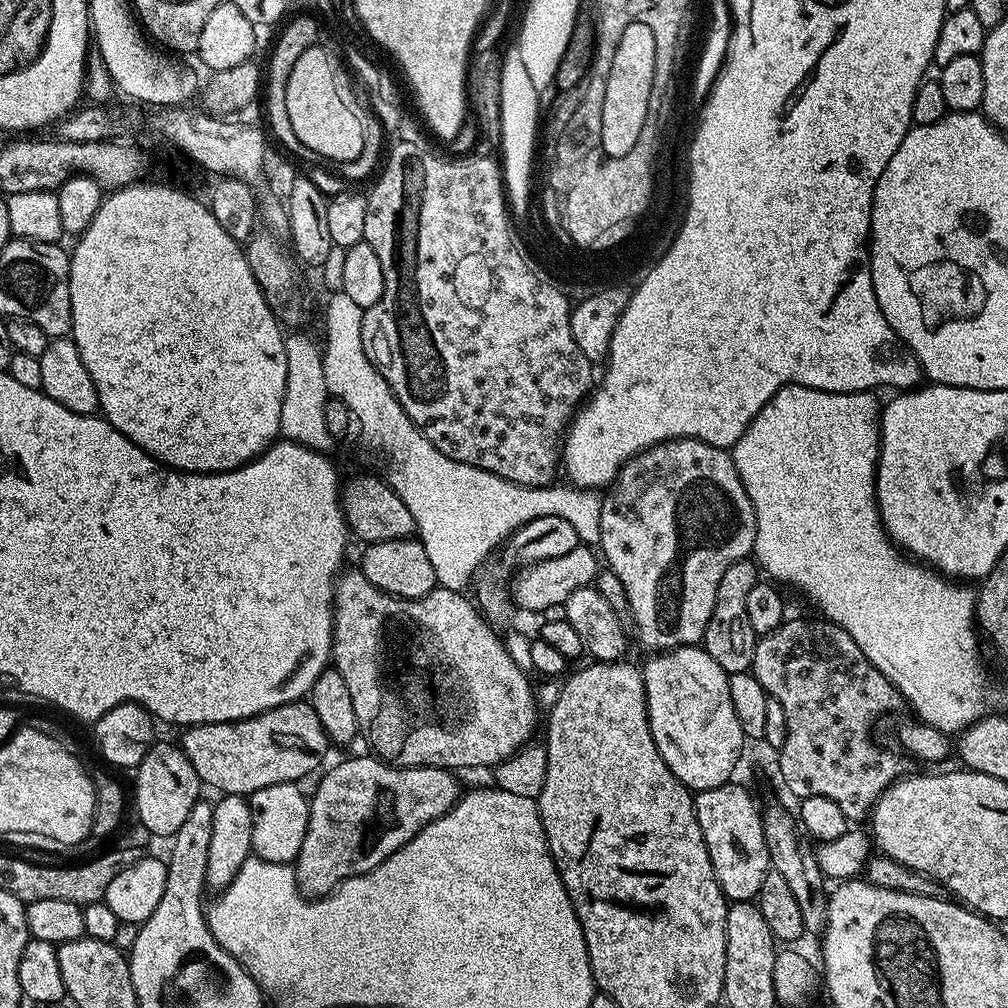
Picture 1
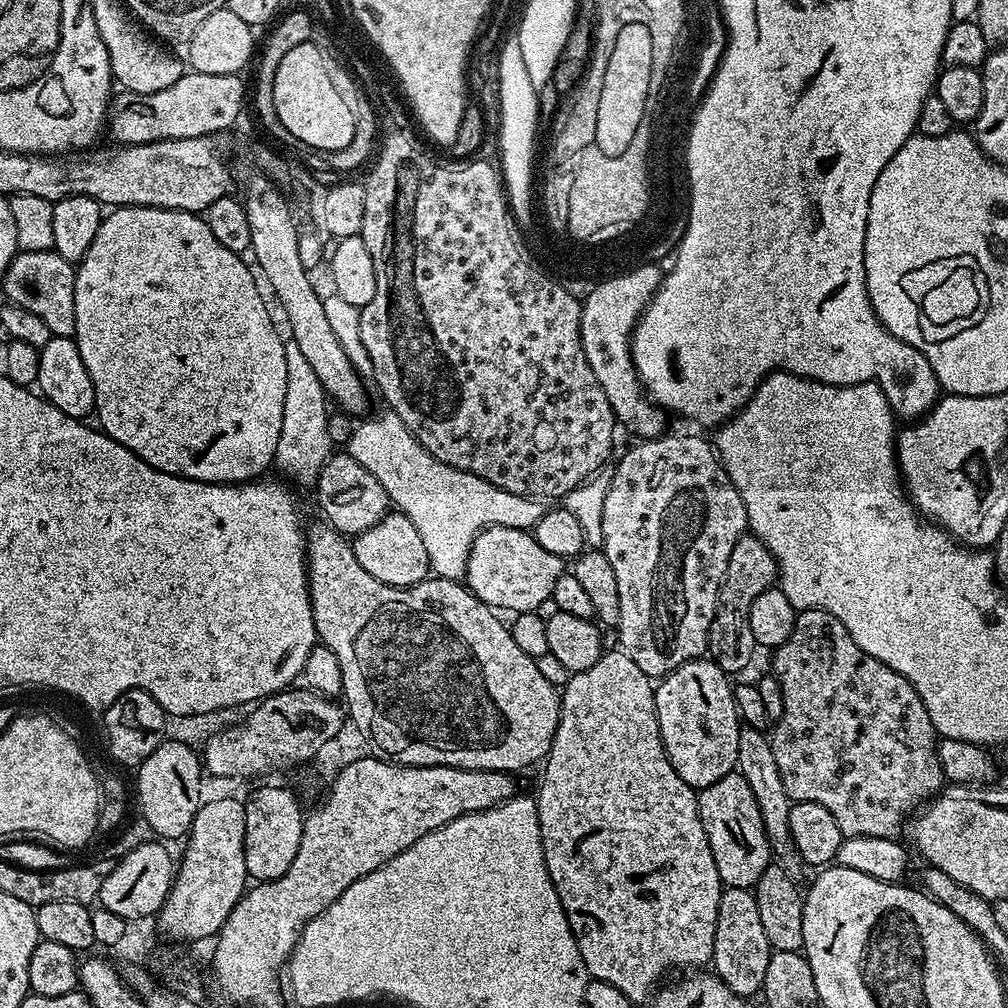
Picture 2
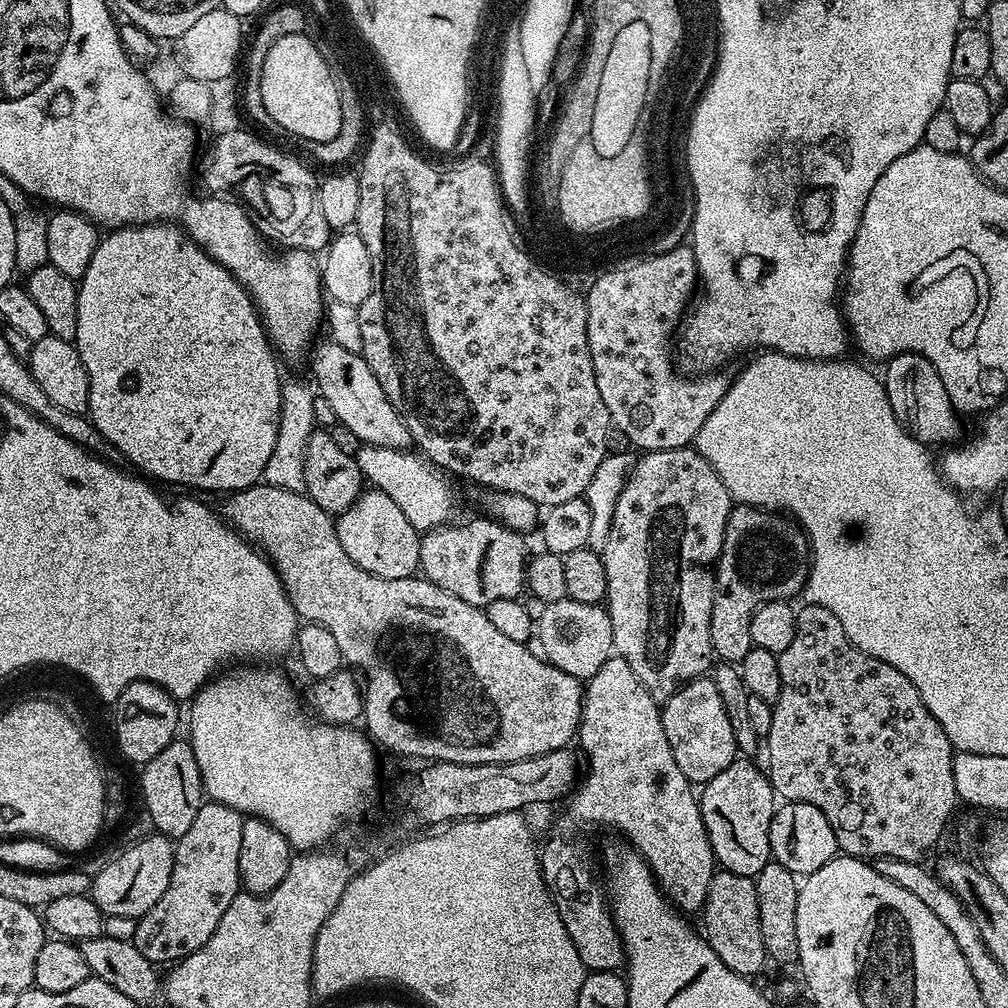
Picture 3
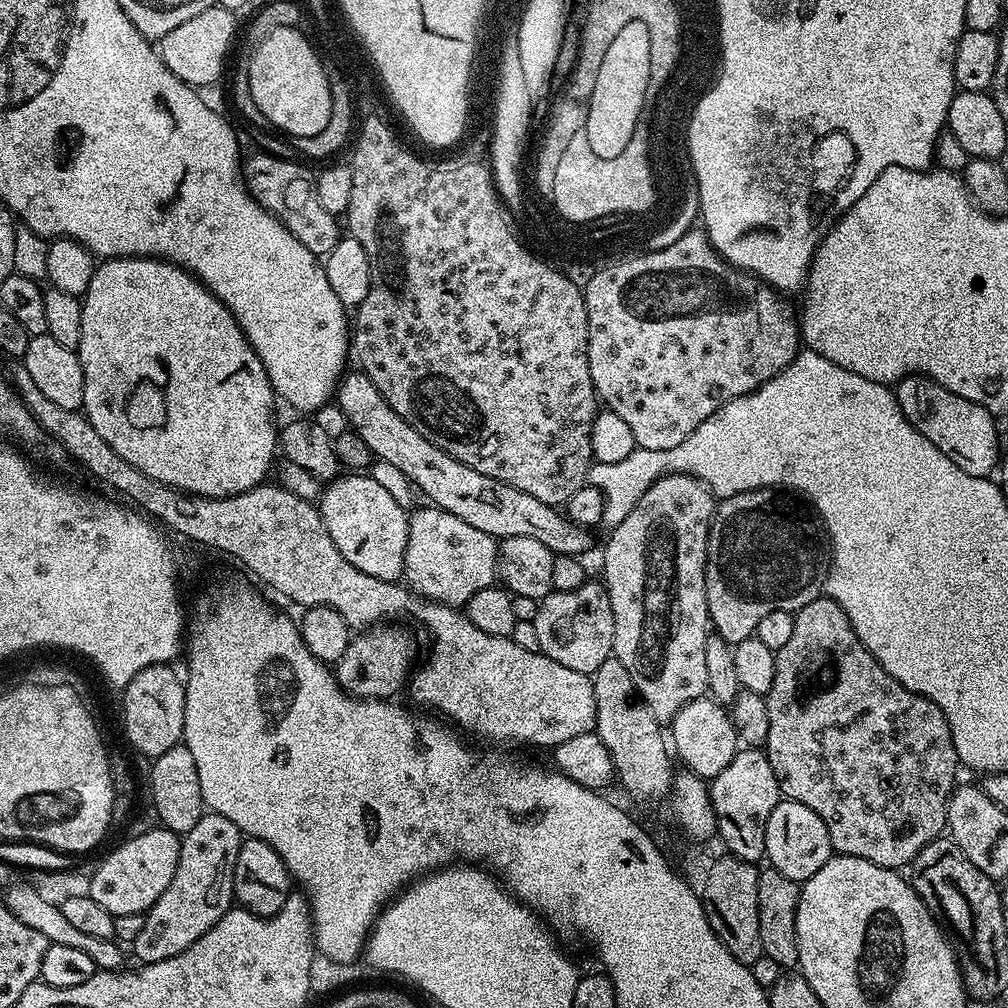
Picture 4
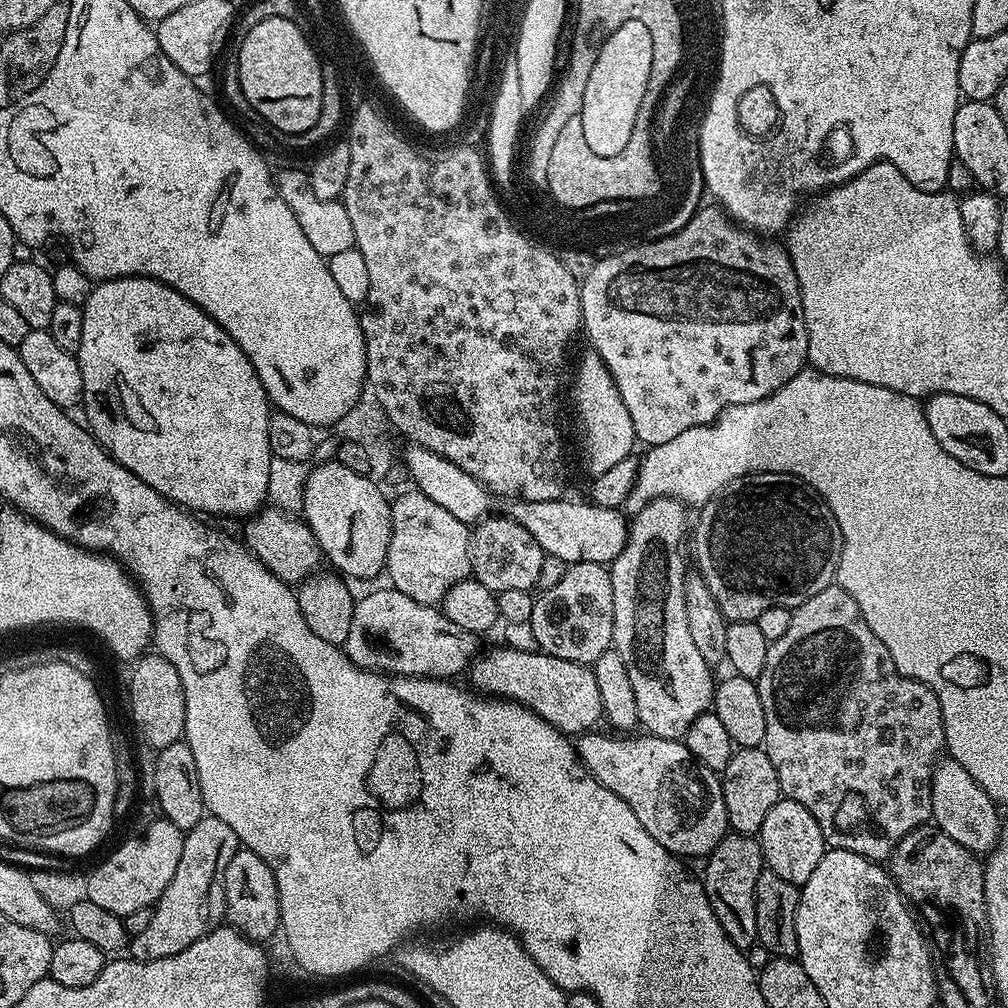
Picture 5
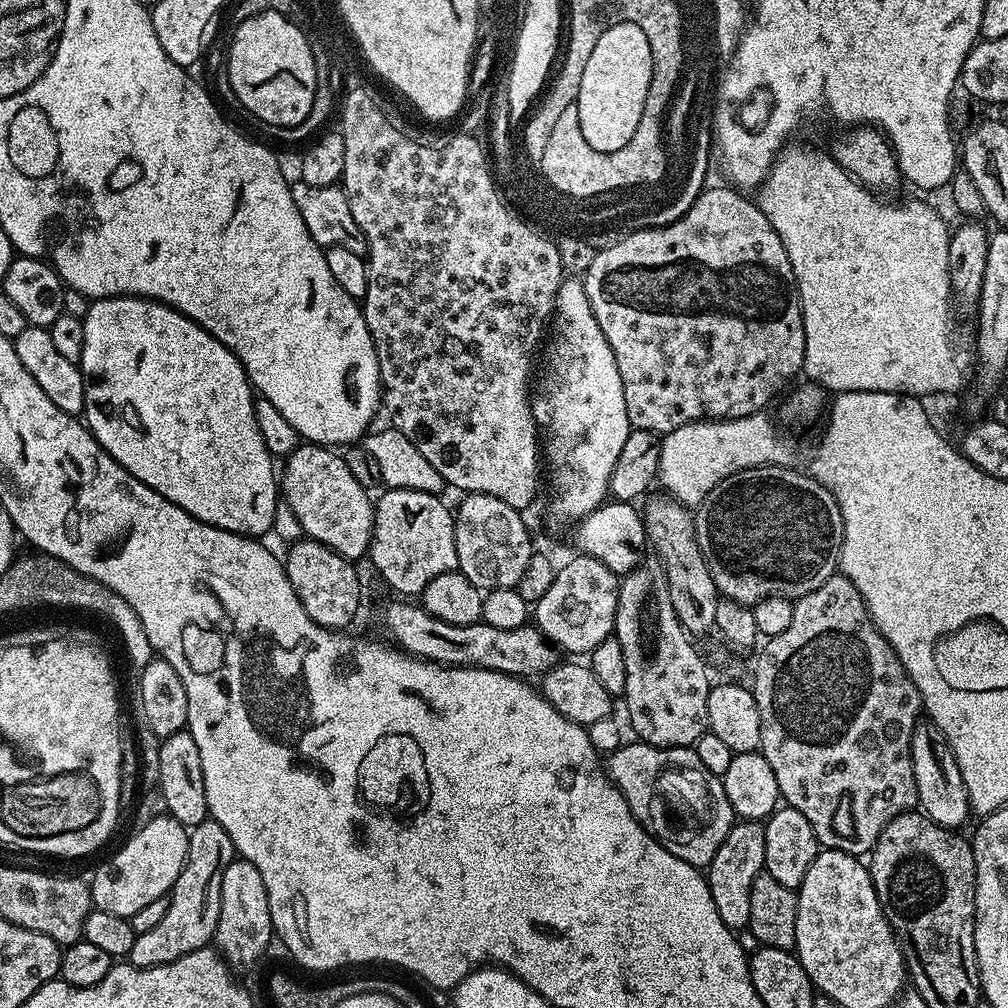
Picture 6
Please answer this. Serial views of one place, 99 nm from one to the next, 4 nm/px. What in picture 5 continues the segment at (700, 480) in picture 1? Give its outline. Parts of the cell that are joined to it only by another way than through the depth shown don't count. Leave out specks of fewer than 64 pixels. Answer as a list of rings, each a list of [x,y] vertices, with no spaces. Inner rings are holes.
[[[668,496],[649,500],[637,516],[631,517],[626,546],[622,546],[622,554],[610,565],[614,586],[614,651],[626,662],[626,674],[630,674],[630,686],[634,686],[639,727],[647,735],[662,740],[683,741],[696,719],[712,708],[714,695],[713,669],[706,658],[702,658],[698,646],[694,646],[690,622],[686,622],[684,579],[690,575],[690,556],[684,553],[684,535],[690,532],[688,512],[679,500],[671,500]]]

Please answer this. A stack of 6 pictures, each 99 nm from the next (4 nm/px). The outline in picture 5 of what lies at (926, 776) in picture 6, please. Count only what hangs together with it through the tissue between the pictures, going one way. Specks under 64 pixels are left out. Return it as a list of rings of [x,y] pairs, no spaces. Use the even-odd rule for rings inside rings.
[[[944,758],[937,763],[936,768],[932,771],[932,820],[939,831],[954,838],[954,842],[958,842],[958,846],[962,846],[968,852],[973,854],[991,853],[1000,837],[1002,823],[1002,817],[996,811],[998,811],[996,802],[991,800],[986,792],[978,786],[978,782],[974,782],[974,778],[970,778],[970,774],[966,774],[966,770],[958,761]]]

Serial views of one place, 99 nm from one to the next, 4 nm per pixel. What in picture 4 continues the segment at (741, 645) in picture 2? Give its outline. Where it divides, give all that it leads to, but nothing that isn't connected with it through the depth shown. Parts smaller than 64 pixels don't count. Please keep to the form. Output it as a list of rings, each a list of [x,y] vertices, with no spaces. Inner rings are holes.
[[[774,487],[723,497],[717,503],[716,513],[708,527],[708,553],[704,567],[708,619],[715,635],[734,646],[750,638],[766,614],[774,610],[794,614],[802,606],[821,599],[831,565],[832,545],[828,543],[824,522],[816,515],[816,509],[799,495]]]

